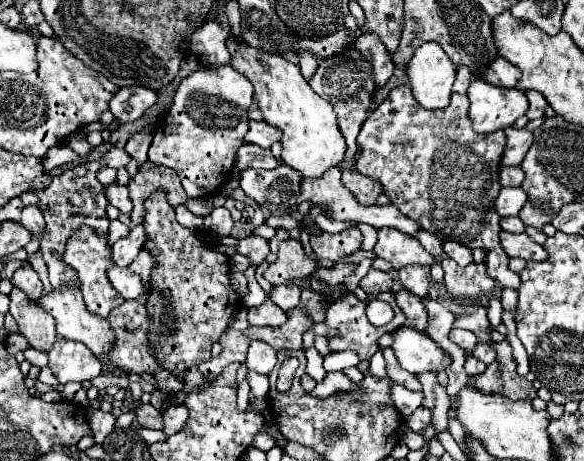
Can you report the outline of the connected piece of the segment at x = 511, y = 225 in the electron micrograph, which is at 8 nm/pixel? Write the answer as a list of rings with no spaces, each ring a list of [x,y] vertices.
[[[517,216],[501,218],[501,228],[503,228],[505,232],[511,232],[511,234],[521,234],[521,232],[525,232],[525,224],[523,224]]]

